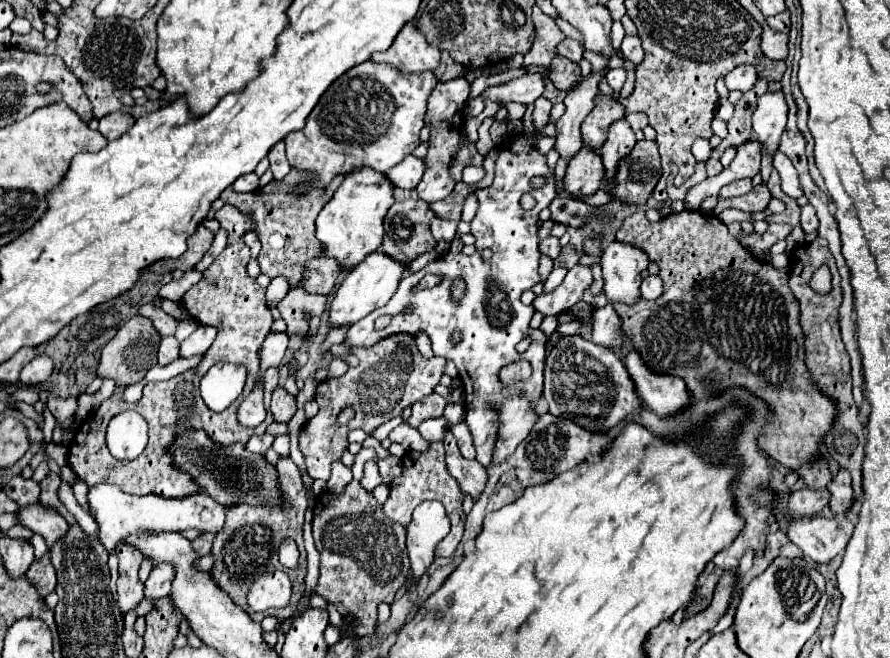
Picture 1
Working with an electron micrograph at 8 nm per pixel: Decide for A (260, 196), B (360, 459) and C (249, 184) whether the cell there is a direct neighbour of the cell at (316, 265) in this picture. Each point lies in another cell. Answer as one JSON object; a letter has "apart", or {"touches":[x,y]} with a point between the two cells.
{"A":{"touches":[306,267]},"B":"apart","C":"apart"}

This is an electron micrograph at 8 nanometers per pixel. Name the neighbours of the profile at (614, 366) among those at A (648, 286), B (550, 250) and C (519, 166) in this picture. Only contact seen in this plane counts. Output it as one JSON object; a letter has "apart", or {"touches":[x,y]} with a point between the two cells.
{"A":"apart","B":"apart","C":{"touches":[543,374]}}

